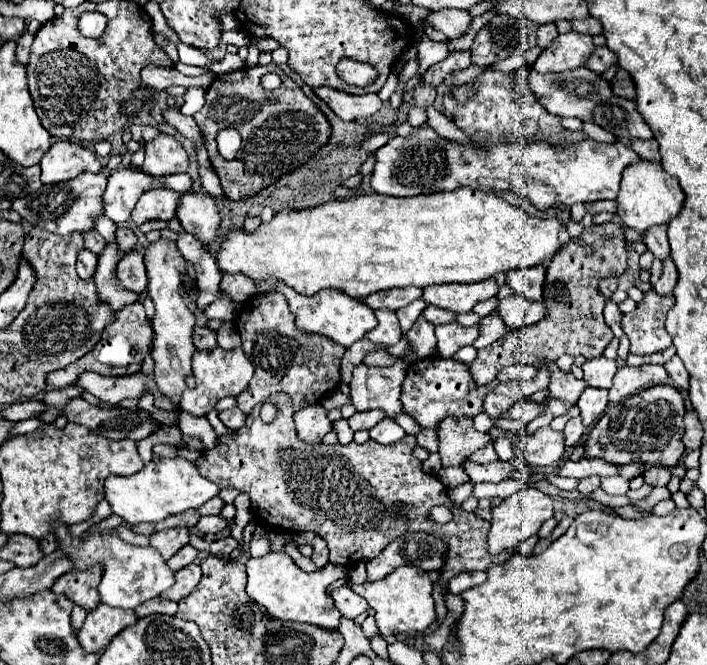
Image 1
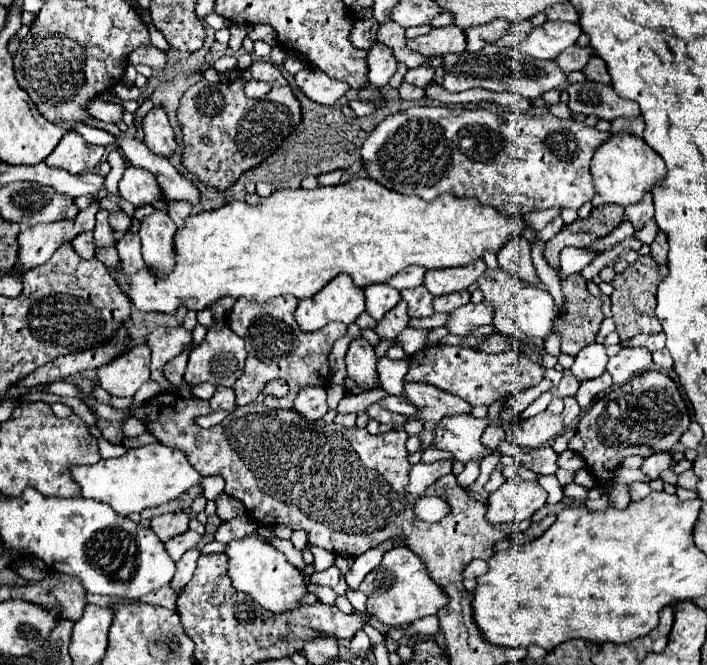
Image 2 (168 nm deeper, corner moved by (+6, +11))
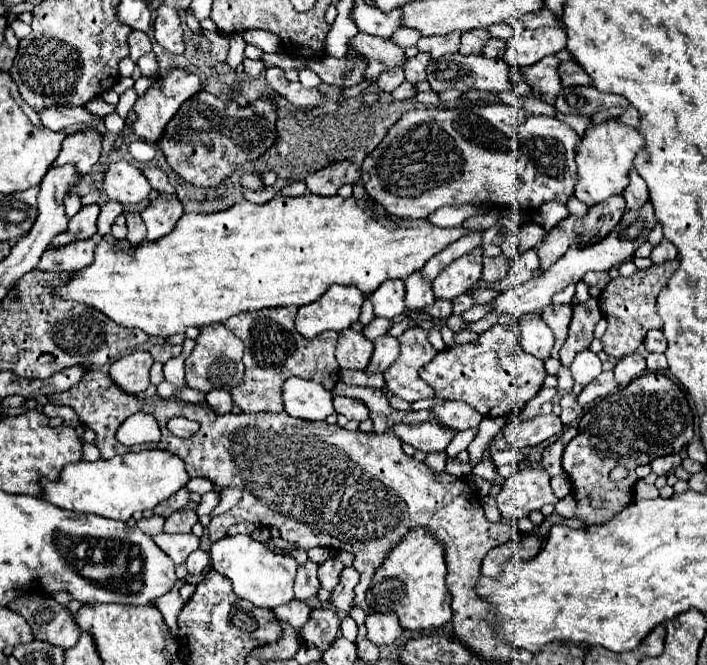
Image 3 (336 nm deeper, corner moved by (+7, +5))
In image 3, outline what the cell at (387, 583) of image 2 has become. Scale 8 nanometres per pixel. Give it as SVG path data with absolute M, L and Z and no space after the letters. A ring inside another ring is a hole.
M416 528L410 534L406 534L404 542L400 542L382 562L382 566L376 570L370 588L366 590L366 604L370 606L372 612L380 614L396 614L398 622L406 630L424 630L432 626L442 626L452 618L452 608L450 608L450 592L446 590L444 584L446 576L446 562L444 562L444 550L442 546L432 538L428 530Z

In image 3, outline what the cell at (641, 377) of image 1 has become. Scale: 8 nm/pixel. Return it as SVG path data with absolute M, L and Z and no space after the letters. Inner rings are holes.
M638 352L622 356L620 360L616 360L614 374L616 374L616 382L620 386L630 384L634 378L640 378L642 374L646 374L646 360L644 360L644 356L638 354Z

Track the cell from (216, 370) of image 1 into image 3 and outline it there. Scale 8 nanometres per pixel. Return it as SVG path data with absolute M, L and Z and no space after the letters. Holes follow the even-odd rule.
M210 324L204 326L200 336L196 338L196 348L186 358L186 382L190 388L202 390L204 394L222 388L232 390L242 382L244 366L242 366L242 352L244 344L240 338L236 338L230 330L226 330L224 324Z

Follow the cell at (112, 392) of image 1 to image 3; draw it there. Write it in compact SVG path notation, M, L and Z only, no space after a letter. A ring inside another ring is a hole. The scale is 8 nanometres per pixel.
M134 350L132 354L122 356L110 366L110 378L124 394L136 396L150 386L150 380L148 380L150 366L152 366L150 352Z

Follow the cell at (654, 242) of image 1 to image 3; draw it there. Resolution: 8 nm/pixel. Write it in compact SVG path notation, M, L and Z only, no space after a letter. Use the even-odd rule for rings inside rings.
M634 170L634 174L630 174L630 188L624 194L624 198L626 198L626 210L640 210L648 200L646 182L638 176L636 170Z

